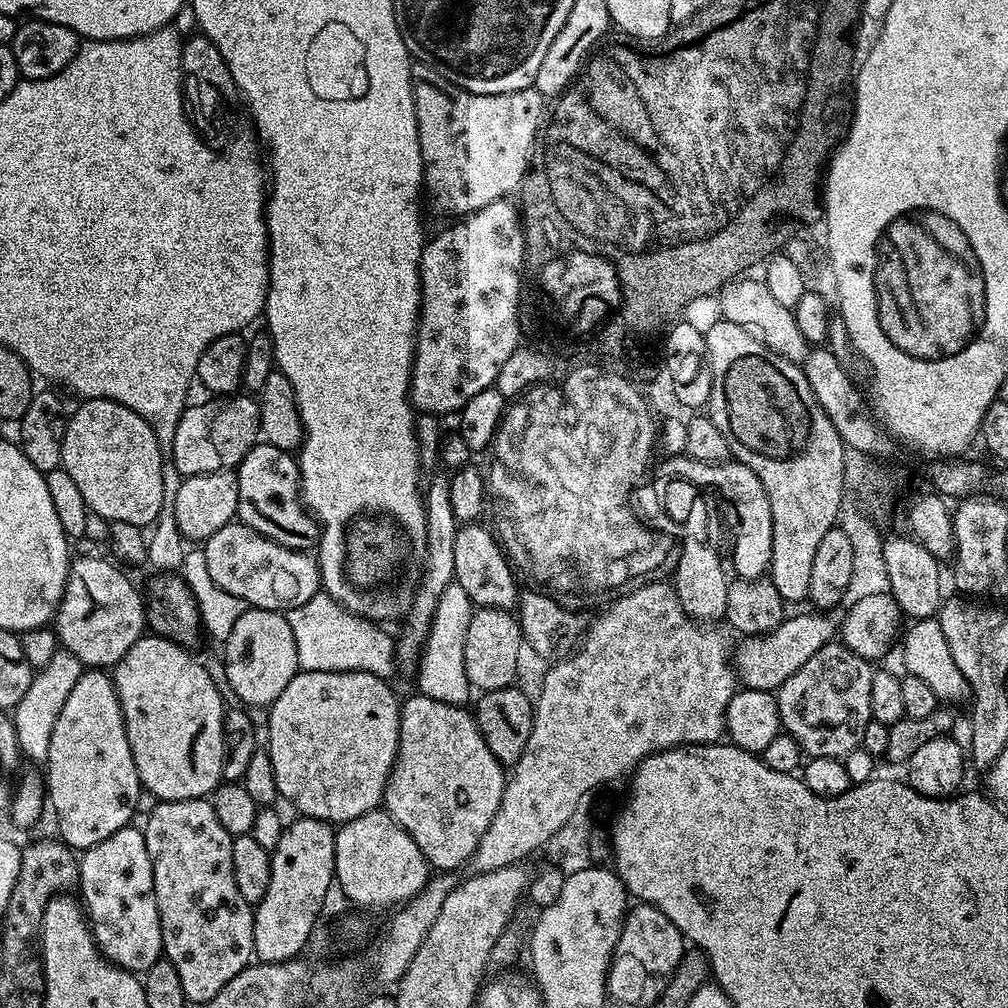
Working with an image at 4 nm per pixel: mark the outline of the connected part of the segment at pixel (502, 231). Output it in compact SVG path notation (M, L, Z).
M505 198L490 202L482 210L471 213L459 222L452 222L449 228L444 228L436 237L429 239L424 245L424 253L420 259L420 325L416 328L416 358L412 369L412 387L410 389L410 399L413 409L421 413L433 412L440 416L443 412L459 413L461 408L474 398L474 394L482 394L482 390L493 387L498 378L498 370L506 363L506 358L514 354L514 350L521 347L520 330L522 323L518 321L516 313L516 292L519 288L519 275L522 273L522 260L524 254L524 225L520 219L517 205L511 199Z

